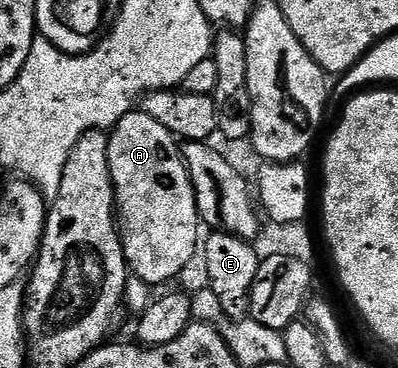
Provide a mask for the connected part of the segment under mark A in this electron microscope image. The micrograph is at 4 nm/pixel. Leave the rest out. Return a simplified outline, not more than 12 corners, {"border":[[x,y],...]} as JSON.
{"border":[[150,113],[109,131],[129,273],[155,288],[199,253],[179,139]]}

